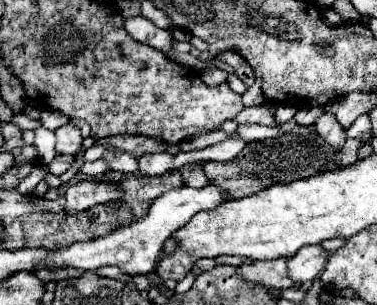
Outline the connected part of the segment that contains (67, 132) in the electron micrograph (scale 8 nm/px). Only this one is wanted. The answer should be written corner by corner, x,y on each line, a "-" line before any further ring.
71,123
59,127
59,129
55,131
55,137
57,137
55,151
61,153
61,155
73,155
73,157
75,157
77,151
81,149
83,137
81,137
79,129
77,129
75,125
71,125

